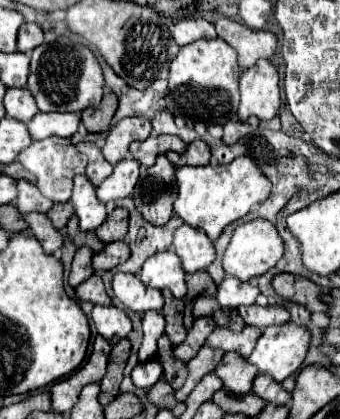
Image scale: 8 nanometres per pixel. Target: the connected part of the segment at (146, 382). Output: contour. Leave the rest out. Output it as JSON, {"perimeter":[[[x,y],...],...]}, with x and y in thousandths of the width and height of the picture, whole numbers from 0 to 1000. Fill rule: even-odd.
{"perimeter":[[[441,857],[435,866],[406,866],[388,881],[388,914],[412,928],[453,924],[476,900],[476,871],[459,857]]]}

